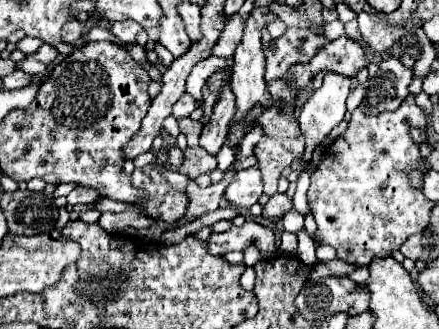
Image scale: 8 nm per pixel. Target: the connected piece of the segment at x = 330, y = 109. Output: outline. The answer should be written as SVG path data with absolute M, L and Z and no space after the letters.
M326 73L324 77L324 83L320 89L316 89L312 93L312 97L304 103L302 111L300 111L300 117L298 117L298 125L300 125L300 131L304 135L305 150L303 153L304 164L301 164L299 168L293 170L287 179L289 182L296 182L299 175L306 170L307 163L311 160L312 151L324 141L324 137L344 119L344 113L346 113L346 97L352 89L352 83L350 83L350 77L344 77L344 75L336 75L336 73Z

